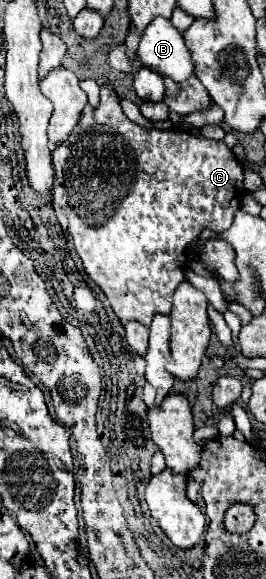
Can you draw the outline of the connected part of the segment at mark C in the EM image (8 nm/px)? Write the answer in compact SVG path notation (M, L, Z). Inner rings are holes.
M101 86L101 104L99 108L91 108L89 104L83 110L83 116L79 120L79 126L75 128L75 132L69 136L67 142L59 144L53 152L53 166L55 166L55 176L57 182L65 188L65 206L61 206L61 212L67 218L67 226L75 244L77 254L83 260L83 268L87 272L87 276L103 290L103 294L107 296L115 316L119 318L121 324L125 322L139 322L143 326L151 326L151 320L155 314L169 314L171 312L171 296L175 292L175 288L183 282L183 272L187 268L187 246L191 240L195 240L199 236L199 232L203 228L209 228L213 232L225 232L231 224L233 224L233 216L235 212L241 208L241 198L245 196L245 188L243 188L243 166L241 162L235 158L235 154L221 142L221 140L211 140L205 136L193 136L189 138L189 132L179 130L179 128L171 128L171 130L147 130L141 128L139 124L131 122L119 104L119 96L111 86Z

